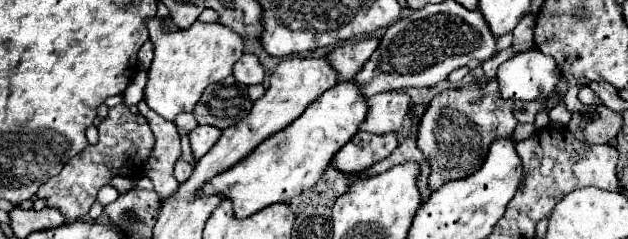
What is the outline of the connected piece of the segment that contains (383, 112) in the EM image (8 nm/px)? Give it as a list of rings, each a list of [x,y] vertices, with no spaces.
[[[386,91],[366,101],[368,115],[360,123],[360,131],[368,133],[390,133],[402,127],[406,113],[410,111],[412,97],[406,91]]]

